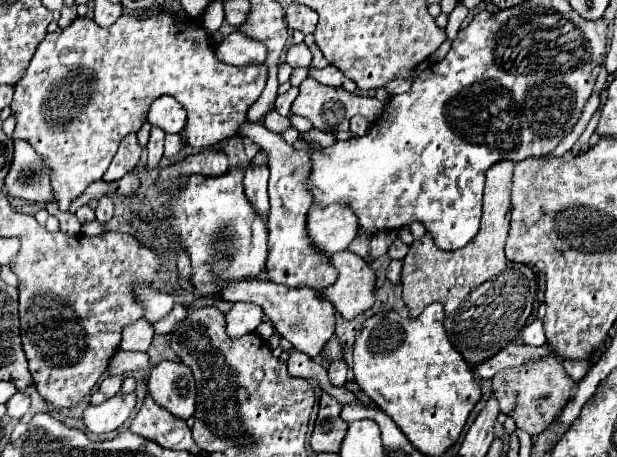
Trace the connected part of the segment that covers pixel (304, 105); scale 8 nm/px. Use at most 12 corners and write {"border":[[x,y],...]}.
{"border":[[302,81],[292,113],[326,133],[384,111],[376,97]]}

